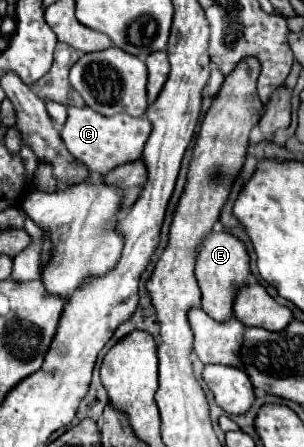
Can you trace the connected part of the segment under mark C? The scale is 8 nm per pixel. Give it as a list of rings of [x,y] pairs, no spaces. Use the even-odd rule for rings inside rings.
[[[68,106],[68,118],[66,118],[66,124],[64,124],[60,136],[62,136],[62,142],[66,144],[68,152],[78,162],[84,162],[84,166],[88,170],[108,174],[112,168],[120,166],[128,160],[140,158],[150,130],[152,130],[152,126],[150,126],[148,118],[134,118],[134,116],[126,116],[126,114],[100,116],[90,106],[84,106],[84,108]]]

